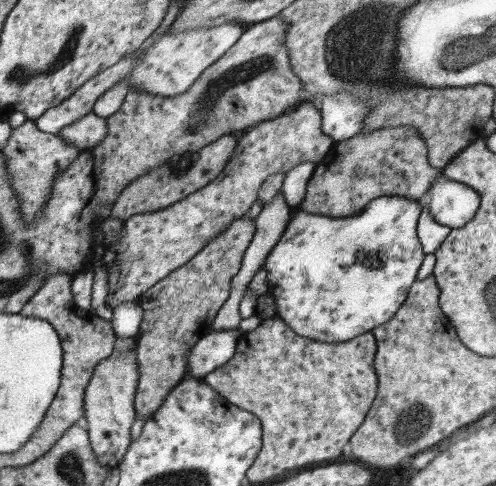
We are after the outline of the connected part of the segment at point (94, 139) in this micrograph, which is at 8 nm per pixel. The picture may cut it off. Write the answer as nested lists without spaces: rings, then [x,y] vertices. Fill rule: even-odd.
[[[92,112],[64,126],[57,134],[64,138],[64,141],[76,145],[78,149],[88,150],[96,147],[106,137],[106,131],[108,131],[106,119]]]

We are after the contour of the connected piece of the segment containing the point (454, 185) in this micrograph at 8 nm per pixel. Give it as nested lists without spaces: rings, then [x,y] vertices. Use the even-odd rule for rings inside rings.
[[[443,175],[430,185],[428,198],[420,201],[422,206],[427,204],[434,222],[455,229],[472,220],[480,207],[480,199],[480,194],[473,188]]]

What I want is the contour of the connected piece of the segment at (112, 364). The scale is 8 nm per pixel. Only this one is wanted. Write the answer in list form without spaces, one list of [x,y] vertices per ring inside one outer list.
[[[131,348],[127,352],[110,354],[104,358],[88,386],[86,386],[83,404],[83,423],[88,425],[89,441],[96,453],[98,463],[110,469],[116,468],[128,451],[132,436],[130,430],[135,419],[135,395],[140,380],[140,370],[136,362],[137,348]]]

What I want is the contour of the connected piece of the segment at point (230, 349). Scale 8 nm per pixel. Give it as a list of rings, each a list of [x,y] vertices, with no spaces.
[[[214,329],[209,331],[206,336],[203,336],[196,342],[196,345],[192,346],[188,358],[186,361],[186,374],[194,378],[204,378],[207,374],[210,374],[213,370],[219,369],[220,366],[224,366],[227,362],[230,362],[236,354],[236,346],[240,336],[244,334],[240,329]]]

